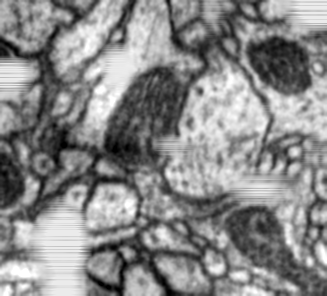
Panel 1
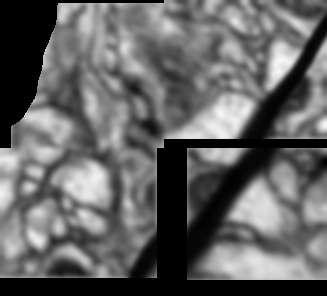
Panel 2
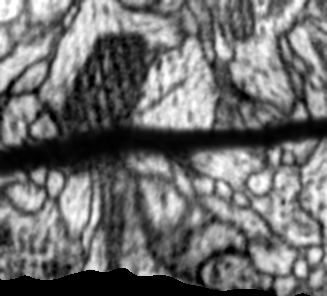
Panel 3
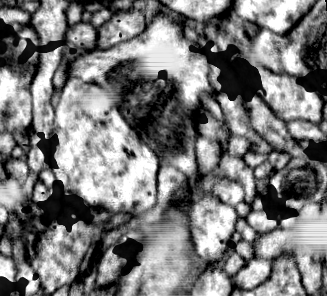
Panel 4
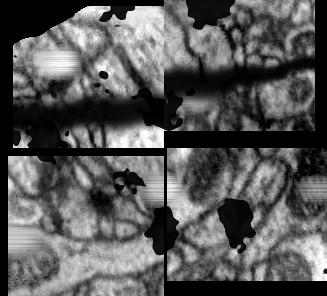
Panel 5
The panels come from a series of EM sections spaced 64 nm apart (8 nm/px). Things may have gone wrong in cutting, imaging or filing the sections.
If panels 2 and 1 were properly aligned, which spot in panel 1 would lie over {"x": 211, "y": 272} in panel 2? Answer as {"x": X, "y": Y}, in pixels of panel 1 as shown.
{"x": 64, "y": 37}

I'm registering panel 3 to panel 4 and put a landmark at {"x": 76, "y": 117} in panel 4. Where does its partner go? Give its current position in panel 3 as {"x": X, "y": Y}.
{"x": 183, "y": 81}

